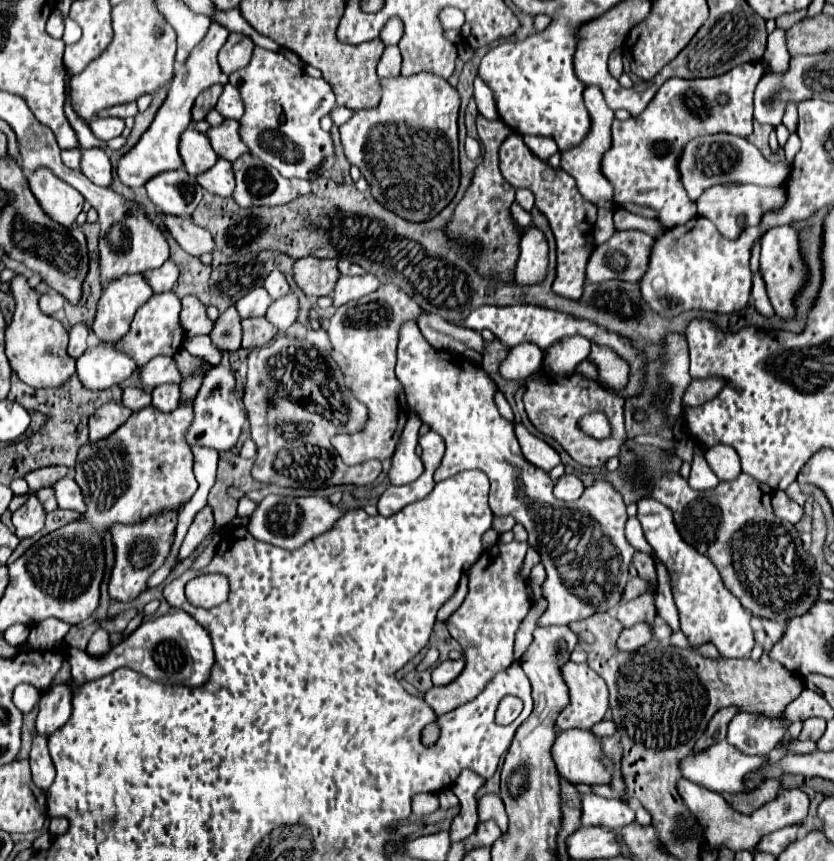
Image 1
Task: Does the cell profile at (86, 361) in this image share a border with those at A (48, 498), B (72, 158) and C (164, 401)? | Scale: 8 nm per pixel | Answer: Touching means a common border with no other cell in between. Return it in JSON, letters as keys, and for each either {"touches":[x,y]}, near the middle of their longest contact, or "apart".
{"A":"apart","B":"apart","C":"apart"}

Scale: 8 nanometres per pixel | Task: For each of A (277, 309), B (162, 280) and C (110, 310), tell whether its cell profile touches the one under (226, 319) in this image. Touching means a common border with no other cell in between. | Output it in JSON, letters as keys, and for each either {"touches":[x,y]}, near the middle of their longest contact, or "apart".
{"A":"apart","B":"apart","C":"apart"}

